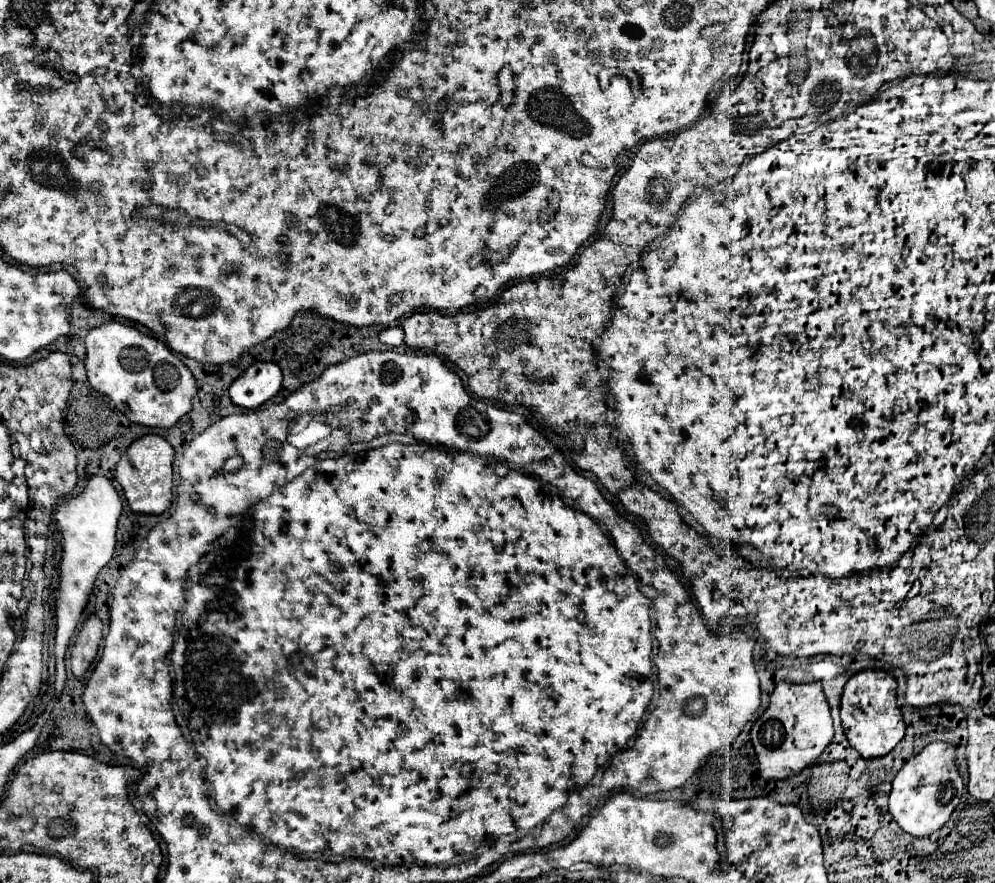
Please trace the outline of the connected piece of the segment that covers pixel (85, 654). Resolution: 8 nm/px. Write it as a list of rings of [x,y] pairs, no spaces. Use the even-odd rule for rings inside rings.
[[[92,615],[84,621],[82,629],[78,631],[78,637],[70,653],[70,669],[76,677],[80,677],[90,667],[90,663],[98,653],[100,641],[102,641],[102,621],[96,615]]]

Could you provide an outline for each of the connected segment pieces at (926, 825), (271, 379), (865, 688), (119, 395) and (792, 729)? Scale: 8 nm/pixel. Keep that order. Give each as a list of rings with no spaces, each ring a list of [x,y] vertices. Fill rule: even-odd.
[[[934,741],[926,745],[918,755],[908,759],[908,763],[894,777],[888,799],[890,815],[912,837],[926,837],[948,821],[960,803],[962,791],[964,783],[956,765],[956,747],[948,741]]]
[[[260,361],[252,363],[230,385],[230,399],[244,409],[256,409],[274,397],[282,387],[282,371],[276,363]]]
[[[882,669],[860,671],[852,675],[844,685],[842,705],[840,705],[842,725],[846,727],[846,739],[864,759],[884,757],[904,737],[906,725],[902,721],[902,711],[896,703],[896,687],[898,683],[894,675]]]
[[[106,323],[86,335],[88,383],[108,395],[138,425],[172,427],[192,409],[196,381],[188,367],[158,339],[122,323]]]
[[[780,681],[770,695],[768,709],[754,721],[750,739],[764,779],[786,779],[808,767],[832,741],[834,727],[820,683]]]

